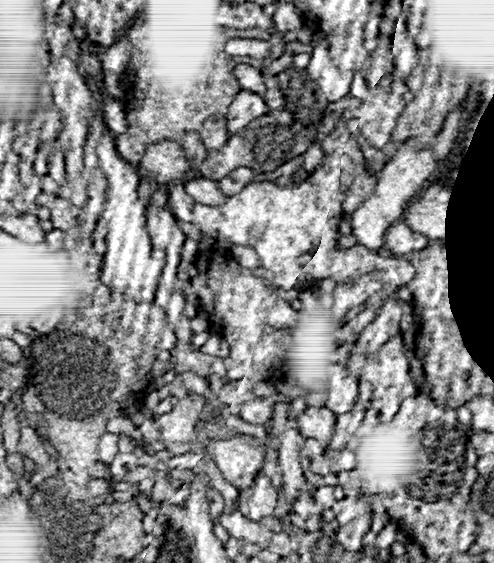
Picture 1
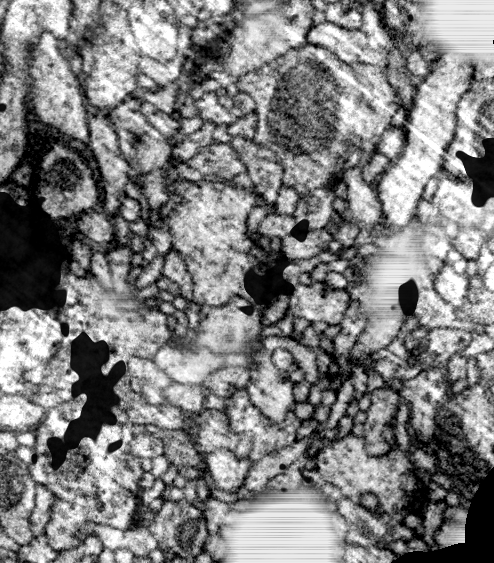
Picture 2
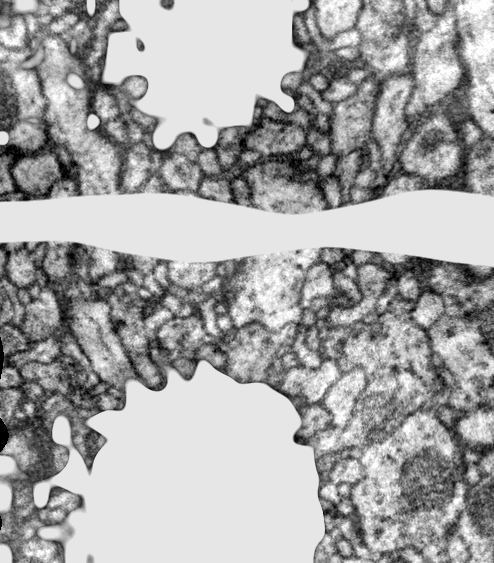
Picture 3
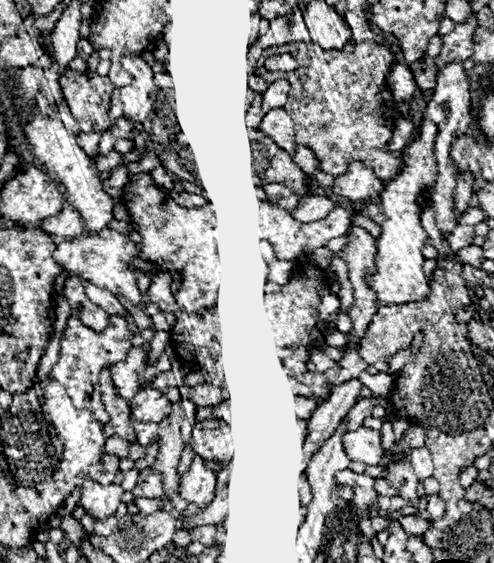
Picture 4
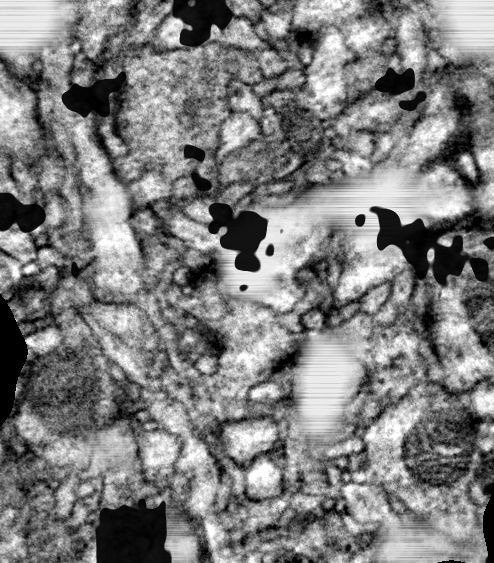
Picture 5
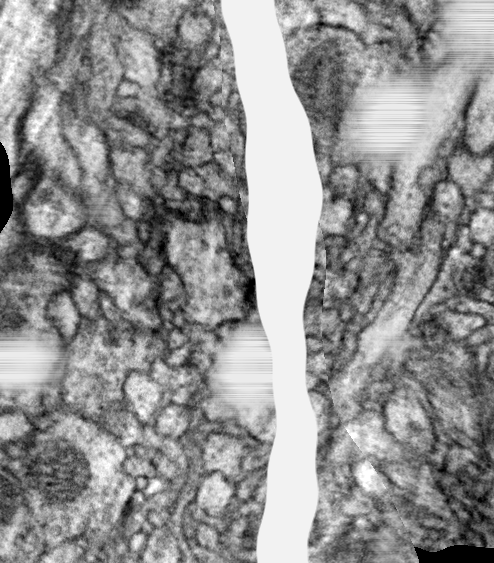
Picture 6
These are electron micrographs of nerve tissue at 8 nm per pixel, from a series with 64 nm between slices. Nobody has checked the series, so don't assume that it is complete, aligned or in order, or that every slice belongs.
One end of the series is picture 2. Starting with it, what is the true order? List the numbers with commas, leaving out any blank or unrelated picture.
2, 3, 6, 5, 4, 1

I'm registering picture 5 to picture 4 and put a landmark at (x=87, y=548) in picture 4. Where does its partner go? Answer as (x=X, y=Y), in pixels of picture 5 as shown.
(x=374, y=546)

